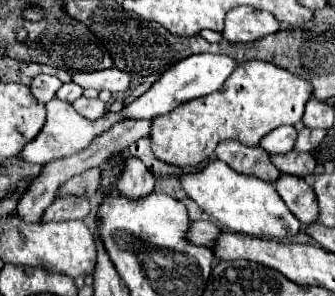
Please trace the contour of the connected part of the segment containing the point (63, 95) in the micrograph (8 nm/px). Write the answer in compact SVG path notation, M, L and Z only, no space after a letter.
M63 84L57 92L57 98L65 100L65 102L75 102L81 94L83 94L83 90L77 84Z

